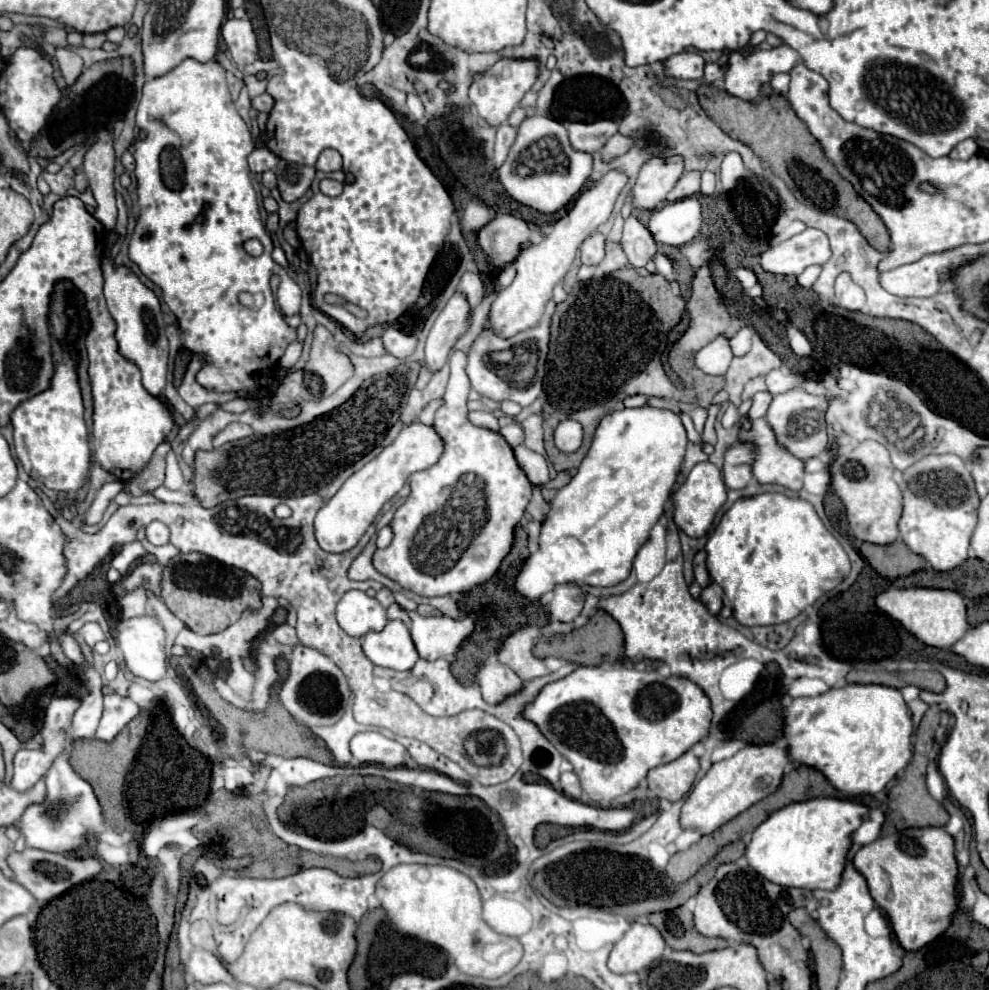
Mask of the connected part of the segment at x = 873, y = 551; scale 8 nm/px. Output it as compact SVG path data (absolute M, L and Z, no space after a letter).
M895 541L891 545L863 543L859 547L859 553L869 561L869 565L881 577L887 577L887 579L907 577L907 575L927 567L925 559L919 559L915 553L911 553L903 541Z

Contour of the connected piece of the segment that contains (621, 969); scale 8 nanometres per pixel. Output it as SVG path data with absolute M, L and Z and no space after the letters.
M633 923L625 937L613 947L607 967L613 973L639 973L663 955L665 941L653 925Z

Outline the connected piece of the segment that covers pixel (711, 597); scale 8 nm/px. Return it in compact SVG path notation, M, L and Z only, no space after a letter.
M711 583L709 587L705 587L699 599L701 599L701 603L705 603L705 607L711 615L717 615L723 607L723 591L721 591L721 587L717 587L717 583Z

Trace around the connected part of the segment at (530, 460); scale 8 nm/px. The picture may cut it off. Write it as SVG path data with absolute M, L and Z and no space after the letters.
M525 445L513 447L513 453L515 453L515 459L517 459L519 467L525 471L527 479L529 479L533 485L539 485L539 483L547 483L547 481L549 481L547 461L545 461L539 453L527 449Z

